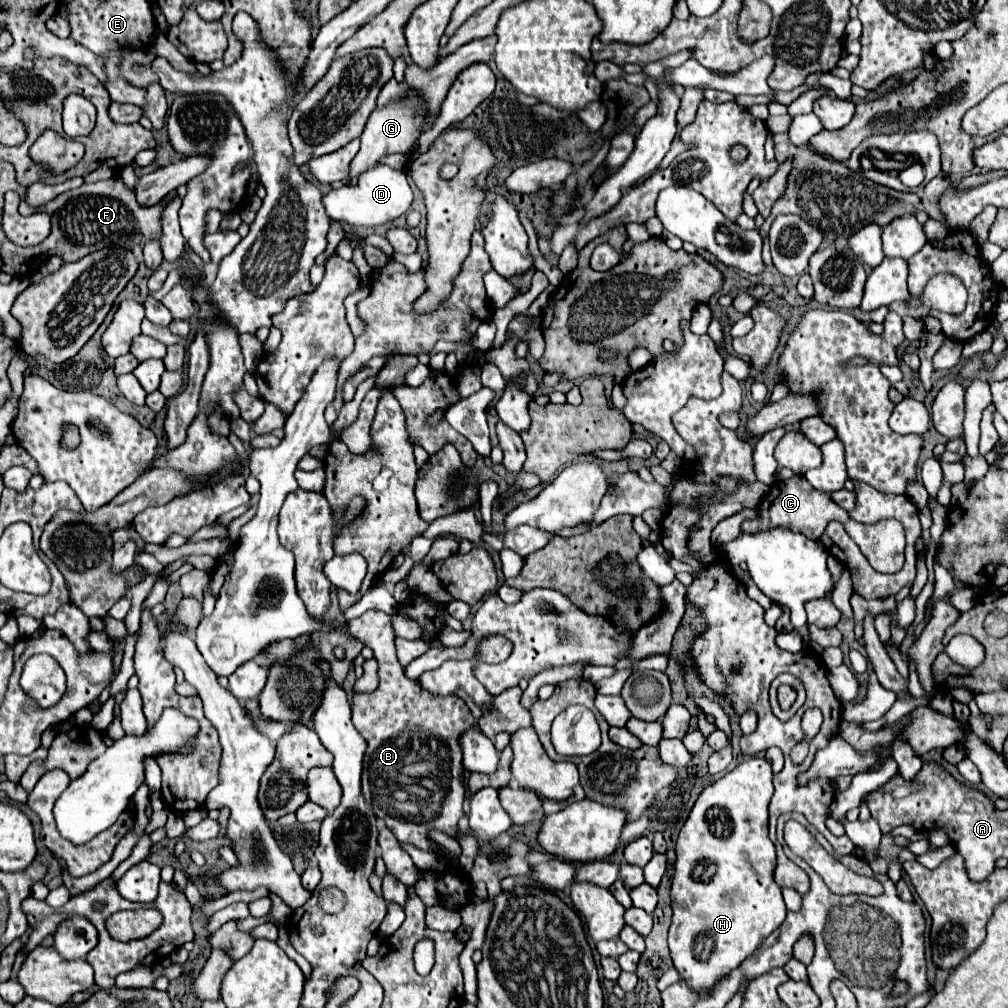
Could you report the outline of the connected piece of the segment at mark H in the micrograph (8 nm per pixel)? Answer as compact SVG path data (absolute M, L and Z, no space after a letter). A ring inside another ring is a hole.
M750 758L730 774L706 786L696 800L676 842L676 872L672 878L672 924L668 946L674 968L694 992L712 992L720 978L736 970L762 940L782 924L786 904L774 882L776 848L768 838L768 802L772 798L772 772L764 758Z

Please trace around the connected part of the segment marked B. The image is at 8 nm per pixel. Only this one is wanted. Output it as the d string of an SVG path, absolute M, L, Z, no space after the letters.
M368 610L348 622L348 632L374 650L380 666L380 686L374 692L354 692L352 698L352 722L368 744L362 768L362 794L398 842L436 852L436 844L428 840L430 830L442 830L452 838L458 834L456 824L462 818L466 794L460 736L468 728L478 728L478 722L460 698L432 696L420 688L418 680L410 680L404 674L404 666L396 658L392 616Z

